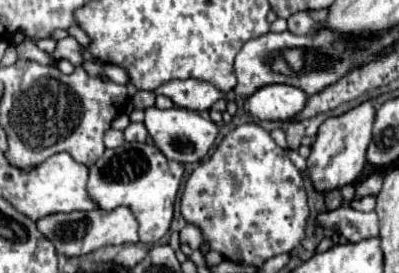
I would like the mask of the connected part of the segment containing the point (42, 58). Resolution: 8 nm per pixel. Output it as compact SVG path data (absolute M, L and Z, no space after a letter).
M26 41L26 43L18 45L16 49L18 49L18 57L32 59L32 61L40 61L40 63L44 63L44 65L52 65L52 61L50 61L48 53L40 51L40 49L38 49L34 43L30 43L30 41Z

